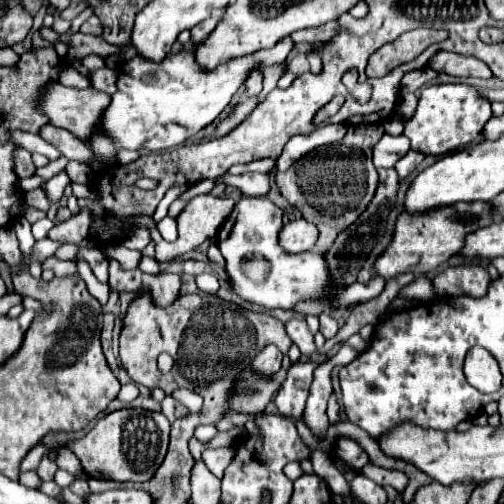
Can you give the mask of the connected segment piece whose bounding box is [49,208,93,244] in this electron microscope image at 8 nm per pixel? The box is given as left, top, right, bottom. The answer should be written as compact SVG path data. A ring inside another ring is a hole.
M83 208L77 216L71 216L69 220L61 222L61 226L55 226L49 234L49 238L59 240L63 244L79 244L87 238L89 232L89 222L93 222L91 211L88 208Z

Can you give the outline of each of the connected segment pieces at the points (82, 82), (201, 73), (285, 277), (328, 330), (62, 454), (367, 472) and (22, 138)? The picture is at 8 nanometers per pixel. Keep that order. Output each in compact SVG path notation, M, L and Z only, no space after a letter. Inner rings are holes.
M63 66L63 72L61 72L61 84L73 86L73 88L85 89L89 86L89 80L83 78L81 74L77 74L77 70L75 70L73 66Z
M285 36L281 42L277 42L269 50L259 50L255 54L239 56L239 58L233 58L233 60L213 68L213 70L205 70L195 60L195 50L197 50L199 44L201 42L195 42L191 50L179 50L177 54L167 54L161 62L145 62L145 58L141 58L141 54L135 54L131 60L123 62L123 66L119 70L121 72L119 80L117 80L119 90L113 94L113 100L111 100L109 108L103 114L101 130L91 138L91 148L95 150L97 160L111 166L121 148L129 148L129 150L171 150L175 146L185 144L199 130L203 130L205 126L209 126L211 122L215 122L219 118L219 114L231 104L233 96L245 84L245 80L249 78L249 72L253 68L263 70L265 66L285 62L287 54L295 46L293 40L289 36Z
M241 198L235 208L231 210L230 215L223 223L218 235L223 235L223 239L219 239L218 247L220 249L225 262L227 262L227 274L231 278L233 290L243 298L249 300L253 304L259 304L263 308L293 308L299 300L315 300L315 298L327 298L331 296L333 304L331 308L341 308L341 306L353 306L353 304L361 304L365 300L371 300L375 296L381 294L383 286L387 280L383 280L381 276L373 276L367 284L355 282L349 288L343 290L329 290L329 272L327 272L327 264L325 258L317 252L301 252L301 254L289 254L279 246L279 230L283 228L281 222L283 210L277 208L271 200L267 198Z
M323 312L323 314L319 316L319 322L321 322L319 332L321 332L321 334L325 334L327 338L333 338L333 336L337 334L337 322L329 316L329 312Z
M61 447L57 450L57 456L55 456L55 462L61 470L67 470L69 474L81 474L83 468L81 468L81 462L77 460L77 456L69 450L67 447Z
M367 464L361 474L371 478L373 482L377 482L379 486L393 486L397 492L403 492L409 482L409 478L401 470L387 470L387 468L379 468L375 464Z
M17 132L15 138L17 138L19 144L23 144L25 150L45 154L49 160L57 160L57 158L61 156L61 152L59 152L51 142L45 142L41 136L33 136L33 134L25 134L25 132Z

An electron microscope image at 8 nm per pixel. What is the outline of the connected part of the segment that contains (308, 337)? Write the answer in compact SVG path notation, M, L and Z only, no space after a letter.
M293 318L287 322L285 328L287 328L287 334L293 340L293 344L299 346L301 354L313 354L317 350L315 342L313 342L313 334L309 332L305 318Z

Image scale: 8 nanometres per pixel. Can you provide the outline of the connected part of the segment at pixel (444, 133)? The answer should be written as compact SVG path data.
M433 84L421 92L419 106L411 120L405 122L405 136L411 140L411 148L423 154L441 156L473 142L487 120L491 118L491 104L475 86L469 84Z

